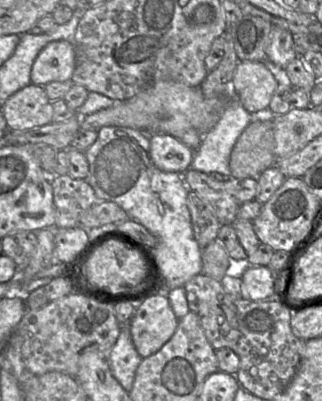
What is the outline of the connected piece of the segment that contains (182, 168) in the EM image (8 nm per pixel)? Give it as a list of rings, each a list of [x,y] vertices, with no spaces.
[[[169,134],[149,135],[149,140],[149,156],[158,169],[183,174],[191,168],[195,150]]]

